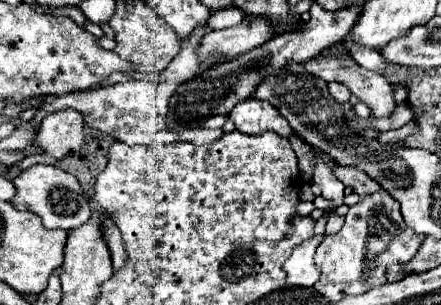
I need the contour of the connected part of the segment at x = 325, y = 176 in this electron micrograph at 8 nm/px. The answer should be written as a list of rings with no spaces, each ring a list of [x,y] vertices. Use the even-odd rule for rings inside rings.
[[[326,156],[320,158],[318,164],[316,164],[316,168],[314,168],[314,178],[312,178],[320,186],[322,196],[328,202],[332,202],[332,206],[324,210],[324,218],[328,218],[338,206],[344,204],[344,184],[338,178],[334,178],[334,174],[328,168],[328,162],[330,160]]]

